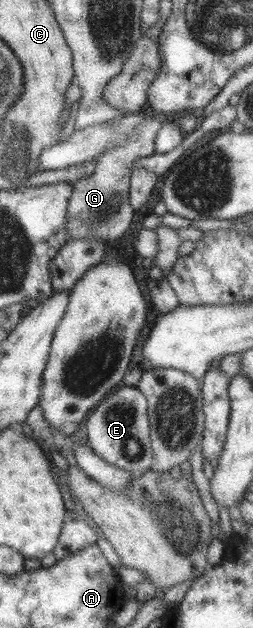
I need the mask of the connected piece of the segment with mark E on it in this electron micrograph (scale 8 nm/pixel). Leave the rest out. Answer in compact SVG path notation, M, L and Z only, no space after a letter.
M121 385L108 395L87 419L88 444L100 457L117 468L134 473L135 477L149 470L153 453L149 440L147 399L134 386Z

